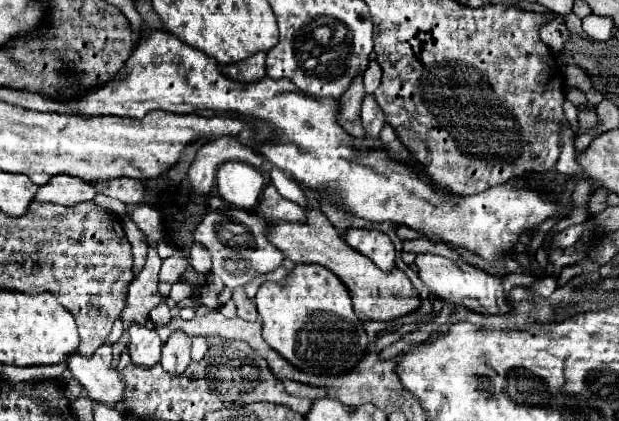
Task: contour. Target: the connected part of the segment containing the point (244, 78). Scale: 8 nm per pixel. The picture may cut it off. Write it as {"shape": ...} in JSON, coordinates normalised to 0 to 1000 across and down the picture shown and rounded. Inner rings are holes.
{"shape":[[[415,124],[373,157],[357,157],[357,171],[367,185],[383,195],[412,195],[428,181],[428,138],[431,138],[431,124]]]}

